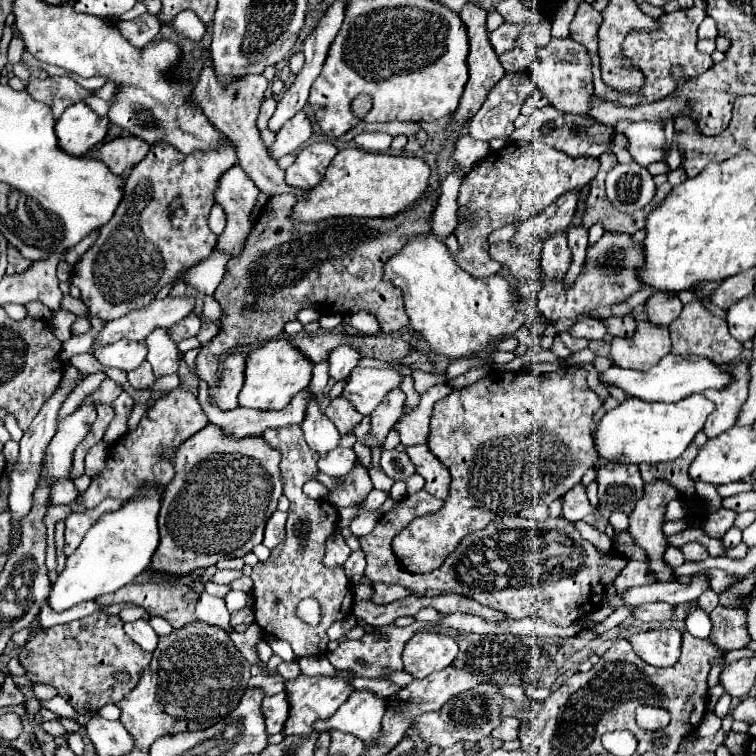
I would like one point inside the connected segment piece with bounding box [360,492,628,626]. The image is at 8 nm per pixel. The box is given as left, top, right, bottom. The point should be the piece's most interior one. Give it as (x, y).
(562, 577)

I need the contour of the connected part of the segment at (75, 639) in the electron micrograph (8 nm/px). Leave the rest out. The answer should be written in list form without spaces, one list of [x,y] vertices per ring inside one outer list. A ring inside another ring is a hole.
[[[94,612],[82,620],[34,632],[22,646],[18,660],[26,668],[26,678],[30,678],[32,684],[54,686],[64,700],[84,714],[86,704],[92,708],[102,708],[106,704],[118,704],[124,700],[136,688],[142,670],[148,668],[152,660],[152,654],[144,652],[140,646],[128,640],[128,636],[124,636],[122,620],[118,616]],[[118,670],[130,672],[132,680],[128,684],[114,682],[114,672]]]

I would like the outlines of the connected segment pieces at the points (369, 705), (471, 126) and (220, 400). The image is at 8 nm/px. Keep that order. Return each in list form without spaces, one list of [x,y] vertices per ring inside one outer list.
[[[356,690],[330,718],[316,720],[312,728],[316,728],[316,732],[342,730],[370,742],[380,732],[384,710],[386,700],[382,696],[374,694],[372,690]]]
[[[506,74],[492,88],[480,110],[466,122],[470,136],[484,142],[508,138],[514,132],[514,120],[520,115],[522,104],[533,94],[530,90],[532,84],[524,74]]]
[[[230,352],[222,364],[220,382],[210,388],[210,396],[220,410],[232,410],[238,406],[238,394],[244,386],[246,352]]]

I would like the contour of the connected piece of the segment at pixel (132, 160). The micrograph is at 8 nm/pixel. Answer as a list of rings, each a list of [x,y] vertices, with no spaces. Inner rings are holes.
[[[122,134],[110,142],[106,142],[100,150],[90,152],[90,158],[98,158],[104,164],[108,164],[108,168],[114,174],[124,174],[124,170],[132,170],[146,154],[150,152],[150,144],[130,136],[130,134]]]

